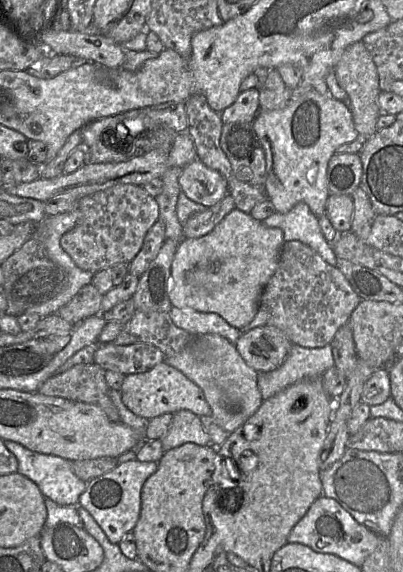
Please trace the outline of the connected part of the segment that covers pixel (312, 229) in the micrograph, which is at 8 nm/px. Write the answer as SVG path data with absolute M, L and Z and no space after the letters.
M305 202L297 203L287 213L275 212L262 220L268 227L280 228L285 241L299 240L310 246L327 263L335 266L337 256L320 228L316 217Z

